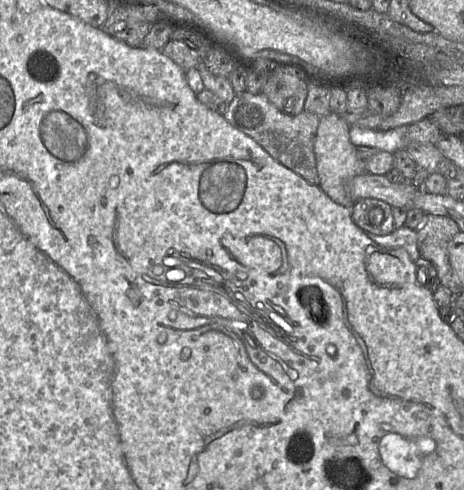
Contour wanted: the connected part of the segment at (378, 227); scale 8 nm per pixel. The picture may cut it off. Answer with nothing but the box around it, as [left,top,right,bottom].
[351,199,395,236]

